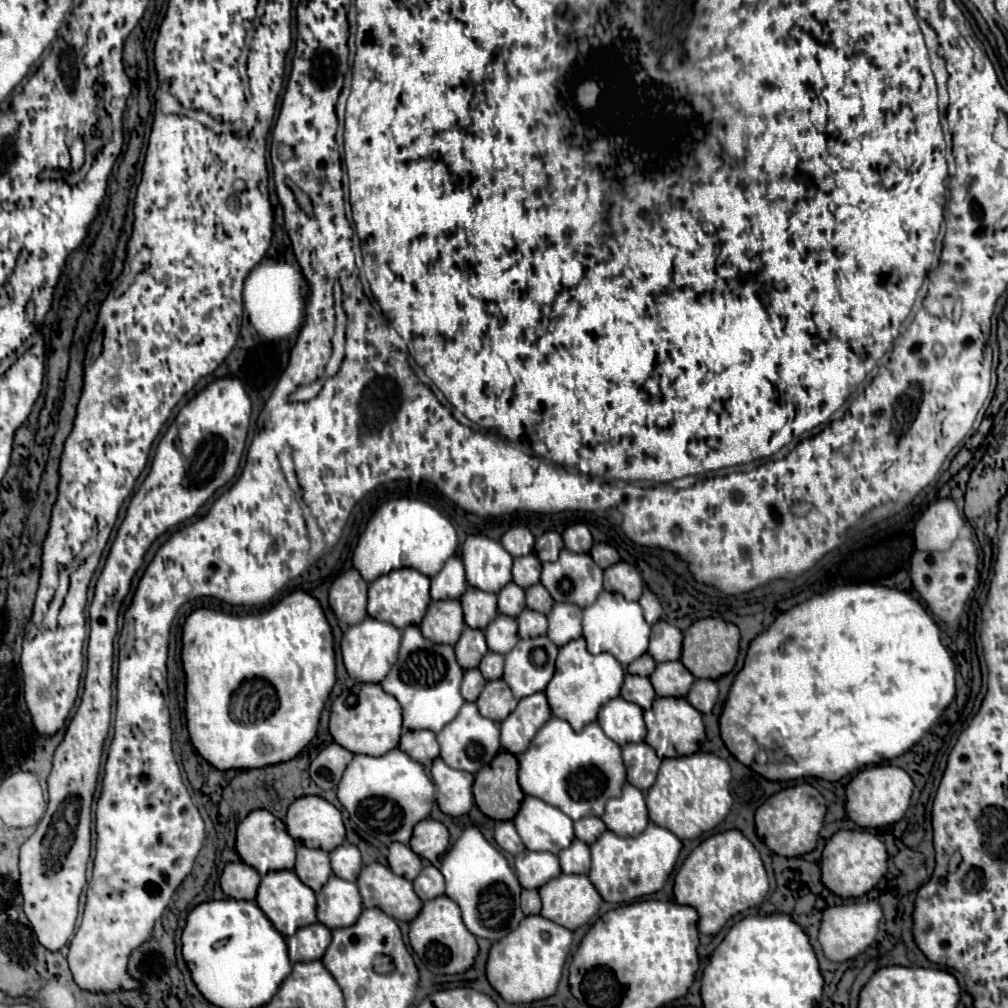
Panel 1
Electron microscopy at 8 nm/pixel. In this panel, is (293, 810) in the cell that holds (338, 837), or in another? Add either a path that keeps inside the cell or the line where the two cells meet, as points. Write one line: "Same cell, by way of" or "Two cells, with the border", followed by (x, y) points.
Same cell, by way of (315, 823)

